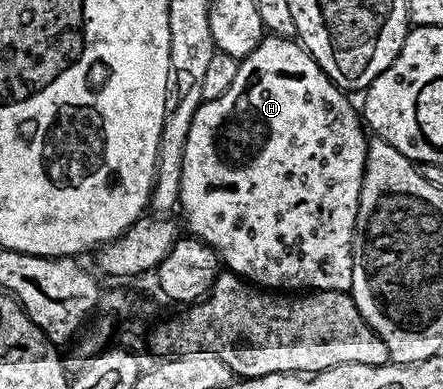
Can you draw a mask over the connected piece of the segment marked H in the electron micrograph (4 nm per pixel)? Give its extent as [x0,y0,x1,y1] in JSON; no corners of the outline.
[178,35,369,293]

